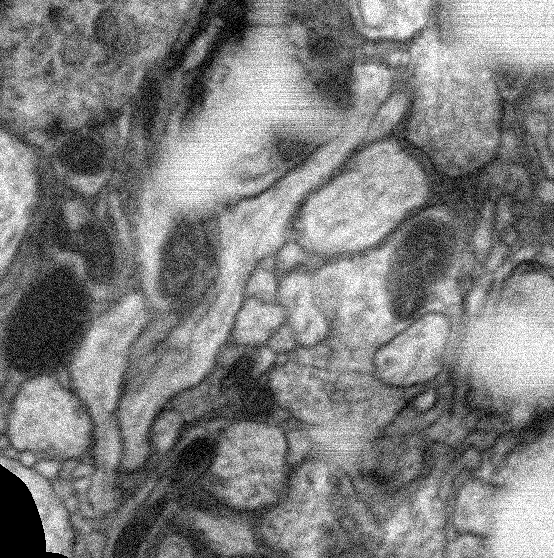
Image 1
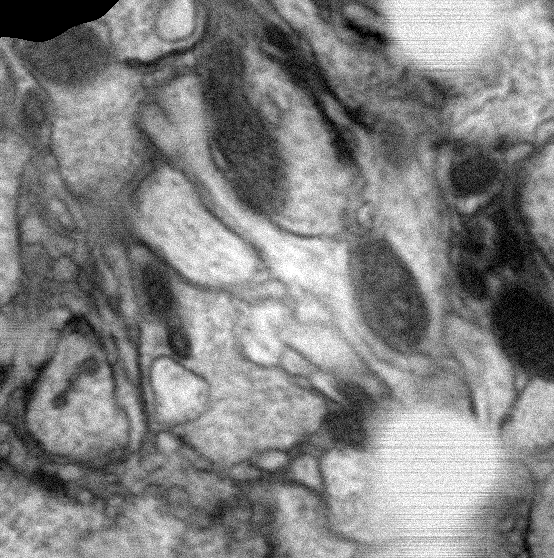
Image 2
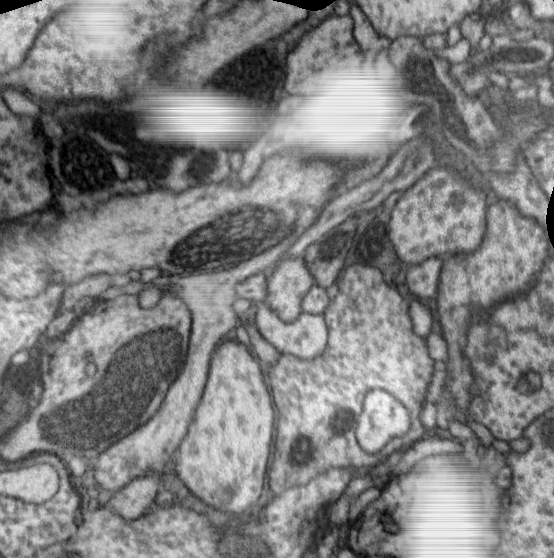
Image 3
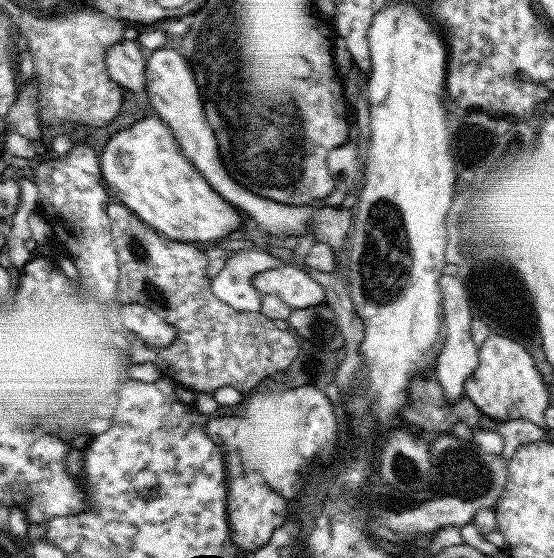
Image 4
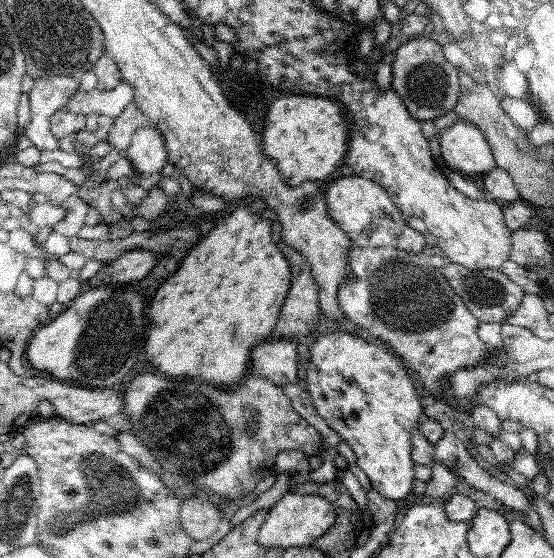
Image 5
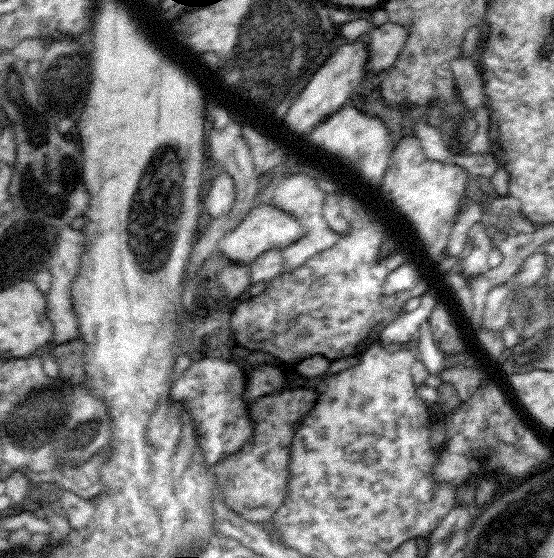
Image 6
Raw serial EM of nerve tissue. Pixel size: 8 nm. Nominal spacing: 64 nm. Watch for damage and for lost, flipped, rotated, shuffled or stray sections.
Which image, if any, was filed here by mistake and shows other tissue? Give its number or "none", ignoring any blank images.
5

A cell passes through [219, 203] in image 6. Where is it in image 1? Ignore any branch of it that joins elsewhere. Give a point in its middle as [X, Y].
[262, 285]

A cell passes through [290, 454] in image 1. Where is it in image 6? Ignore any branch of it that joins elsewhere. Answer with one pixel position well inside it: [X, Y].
[264, 380]

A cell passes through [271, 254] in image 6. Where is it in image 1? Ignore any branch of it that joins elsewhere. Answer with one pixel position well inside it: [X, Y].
[284, 341]

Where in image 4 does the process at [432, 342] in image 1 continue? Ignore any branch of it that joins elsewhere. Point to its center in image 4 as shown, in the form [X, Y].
[137, 318]

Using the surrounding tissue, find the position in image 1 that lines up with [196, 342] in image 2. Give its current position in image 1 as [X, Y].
[385, 309]

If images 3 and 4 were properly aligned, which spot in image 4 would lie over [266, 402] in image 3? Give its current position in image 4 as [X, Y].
[179, 237]

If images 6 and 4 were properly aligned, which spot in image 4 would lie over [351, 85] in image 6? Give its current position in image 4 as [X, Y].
[147, 92]

